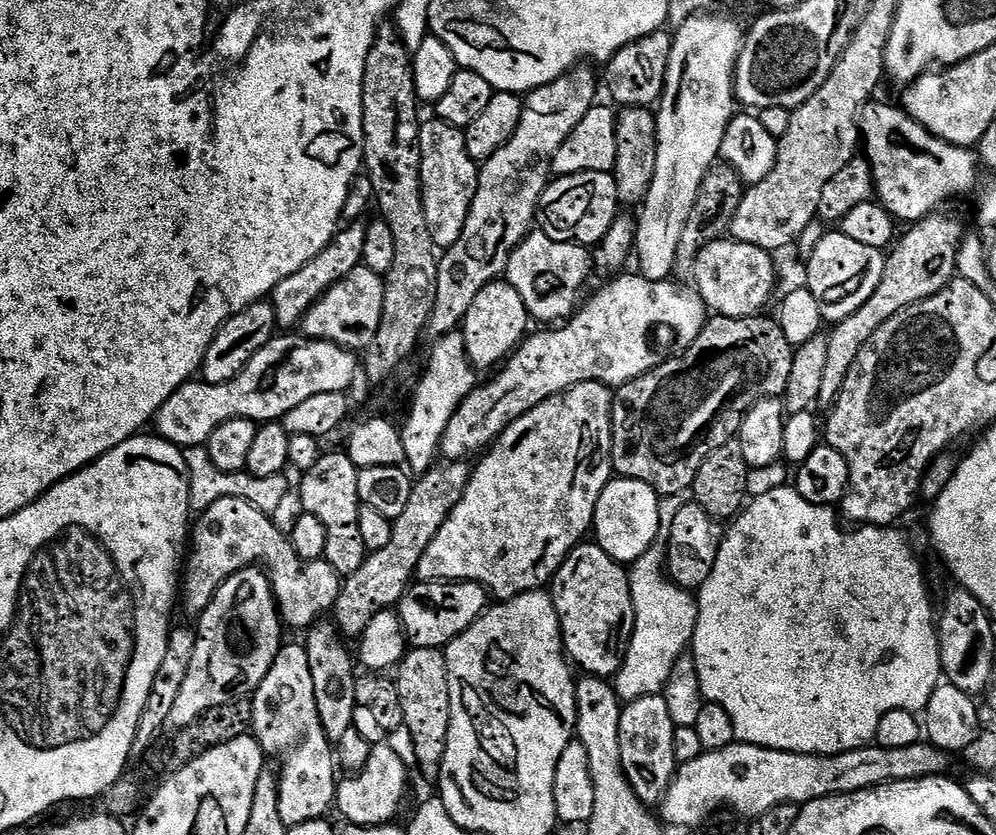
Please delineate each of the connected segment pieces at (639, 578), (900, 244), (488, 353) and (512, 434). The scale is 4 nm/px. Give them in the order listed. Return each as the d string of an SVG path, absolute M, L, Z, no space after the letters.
M663 547L652 548L629 571L635 626L625 649L623 666L614 677L616 694L626 704L644 696L659 695L665 689L676 663L691 645L697 626L697 599L665 578L665 557Z
M937 210L930 216L925 216L922 220L917 220L911 225L912 228L904 237L901 235L895 241L894 247L887 253L886 259L878 273L876 289L870 294L870 298L864 301L861 308L857 308L845 315L839 321L840 324L827 335L828 353L826 354L826 368L822 375L822 388L818 399L819 406L824 410L831 409L840 397L842 386L846 382L846 376L850 371L850 366L854 363L854 358L858 355L858 350L867 345L867 340L882 326L888 319L892 319L894 314L898 314L904 307L911 304L923 305L933 296L939 297L943 290L957 275L956 260L959 257L960 243L966 235L966 228L963 228L952 216L947 216L944 210Z
M505 280L490 281L474 298L462 321L465 354L478 370L496 365L509 357L523 341L530 315L517 290Z
M553 396L549 400L543 400L542 403L534 406L526 414L519 416L513 424L509 424L496 437L491 447L479 457L481 459L480 465L475 465L472 468L472 476L468 480L468 485L458 502L458 506L454 506L454 510L450 510L446 522L442 522L442 530L438 530L438 534L434 534L430 546L426 546L426 554L422 554L422 562L418 562L416 567L416 576L421 581L468 581L470 583L480 583L500 602L512 600L523 592L537 591L541 586L547 585L560 569L556 564L556 556L560 556L560 552L566 552L564 548L571 552L576 547L572 543L572 536L564 533L564 528L548 528L548 516L552 516L552 512L556 512L556 504L560 504L560 496L564 496L564 492L568 492L568 484L573 485L574 472L578 467L579 455L582 453L583 430L584 424L572 424L572 420L568 420L568 400L555 400Z

